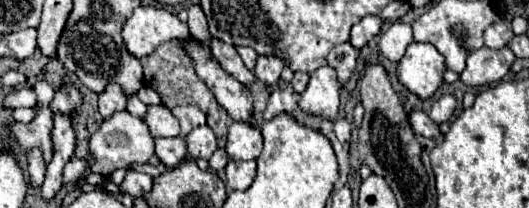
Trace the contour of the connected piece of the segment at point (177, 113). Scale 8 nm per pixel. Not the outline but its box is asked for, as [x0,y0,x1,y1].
[173,106,205,136]

